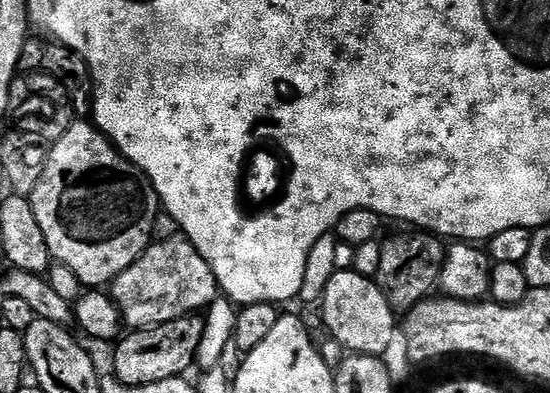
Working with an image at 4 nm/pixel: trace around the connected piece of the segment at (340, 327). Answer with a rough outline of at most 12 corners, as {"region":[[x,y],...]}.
{"region":[[336,270],[323,323],[344,352],[381,357],[397,315],[375,279]]}

